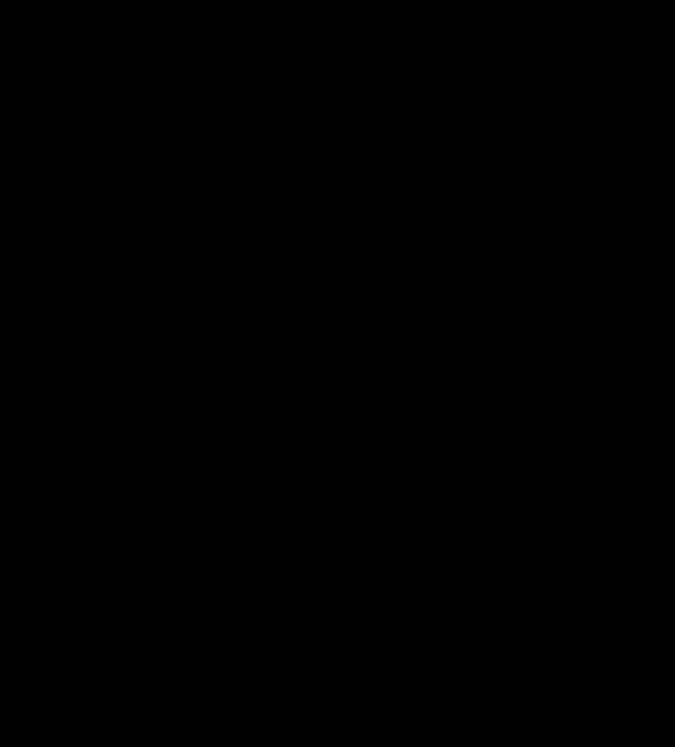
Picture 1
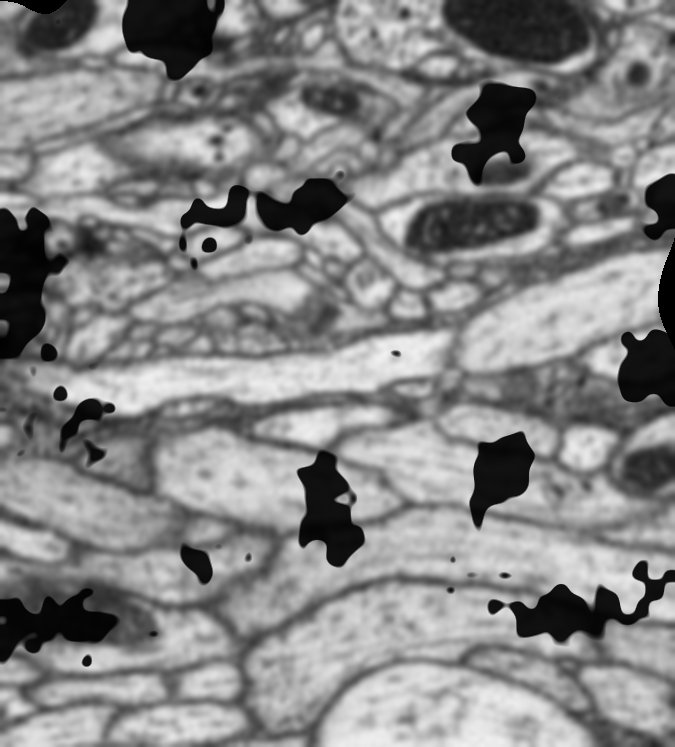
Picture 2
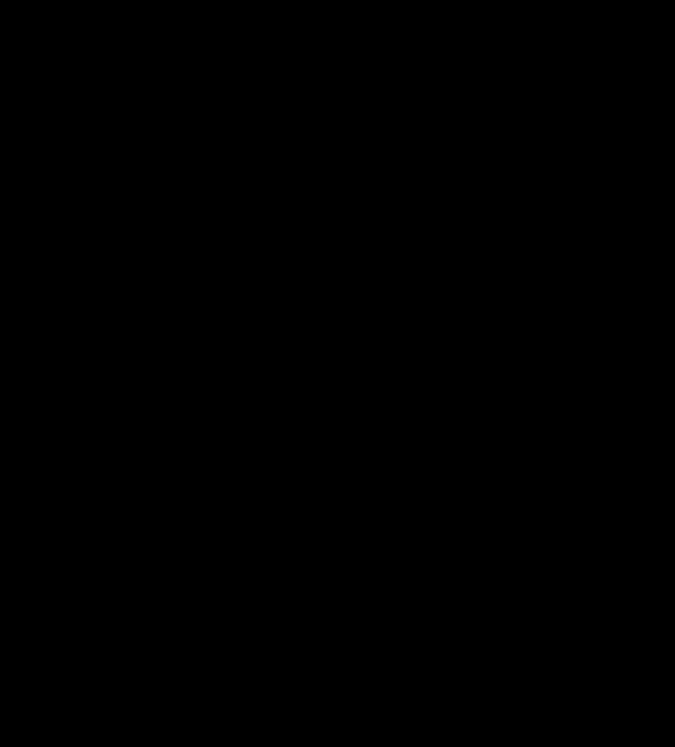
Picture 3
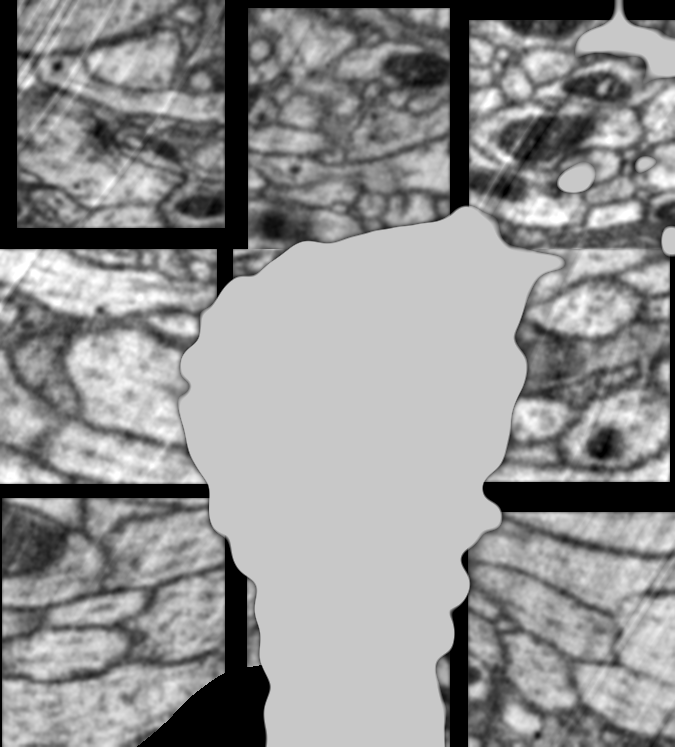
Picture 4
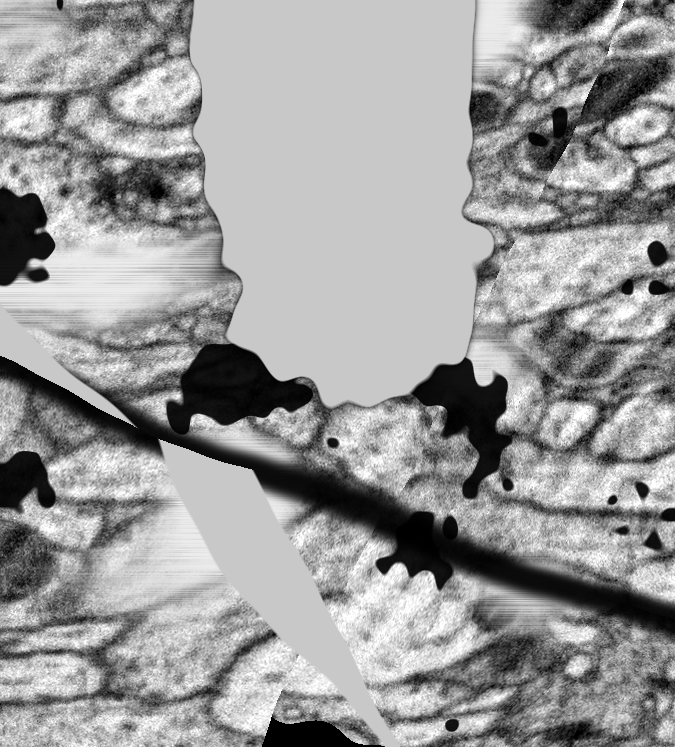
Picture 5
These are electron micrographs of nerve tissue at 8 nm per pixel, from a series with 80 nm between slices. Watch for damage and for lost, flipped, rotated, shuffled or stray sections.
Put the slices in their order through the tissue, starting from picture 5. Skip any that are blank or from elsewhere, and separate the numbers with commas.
5, 4, 2

